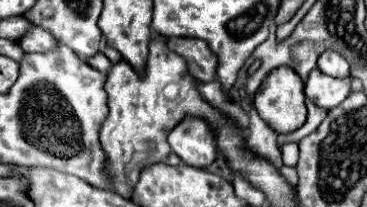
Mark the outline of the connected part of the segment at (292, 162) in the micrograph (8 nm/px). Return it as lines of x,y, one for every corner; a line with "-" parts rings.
296,143
282,145
282,161
288,167
296,167
296,163
298,163
298,145

